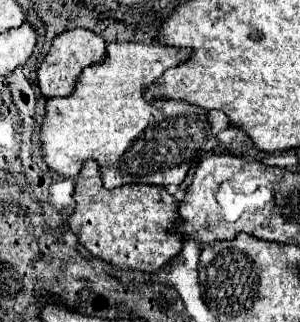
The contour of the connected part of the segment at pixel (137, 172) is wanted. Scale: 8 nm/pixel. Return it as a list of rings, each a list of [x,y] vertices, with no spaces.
[[[108,43],[108,57],[100,65],[90,65],[78,77],[74,93],[70,97],[52,97],[46,99],[46,117],[40,131],[42,155],[50,169],[58,171],[64,177],[74,177],[82,169],[86,159],[98,161],[102,169],[102,179],[108,189],[146,183],[146,185],[180,185],[190,171],[190,167],[204,159],[214,147],[218,147],[218,133],[230,125],[230,119],[222,111],[206,111],[194,107],[186,101],[172,99],[148,99],[144,91],[156,81],[168,67],[184,63],[192,49],[170,47],[164,43]]]

